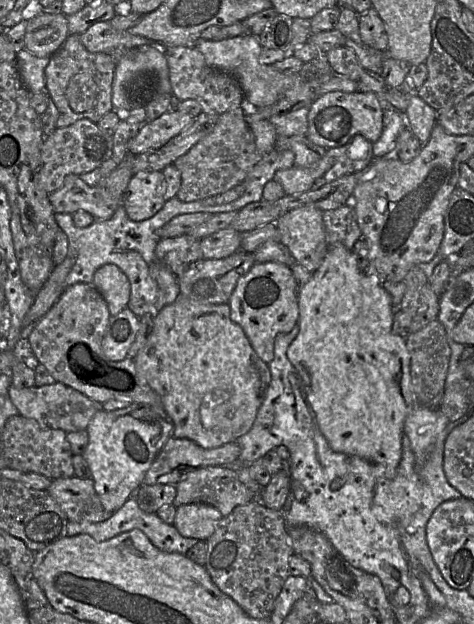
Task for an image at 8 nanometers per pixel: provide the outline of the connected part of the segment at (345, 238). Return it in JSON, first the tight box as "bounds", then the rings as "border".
{"bounds":[323,202,362,250],"border":[[[352,202],[335,210],[323,211],[328,247],[341,243],[352,250],[362,232],[358,225],[356,210]]]}

